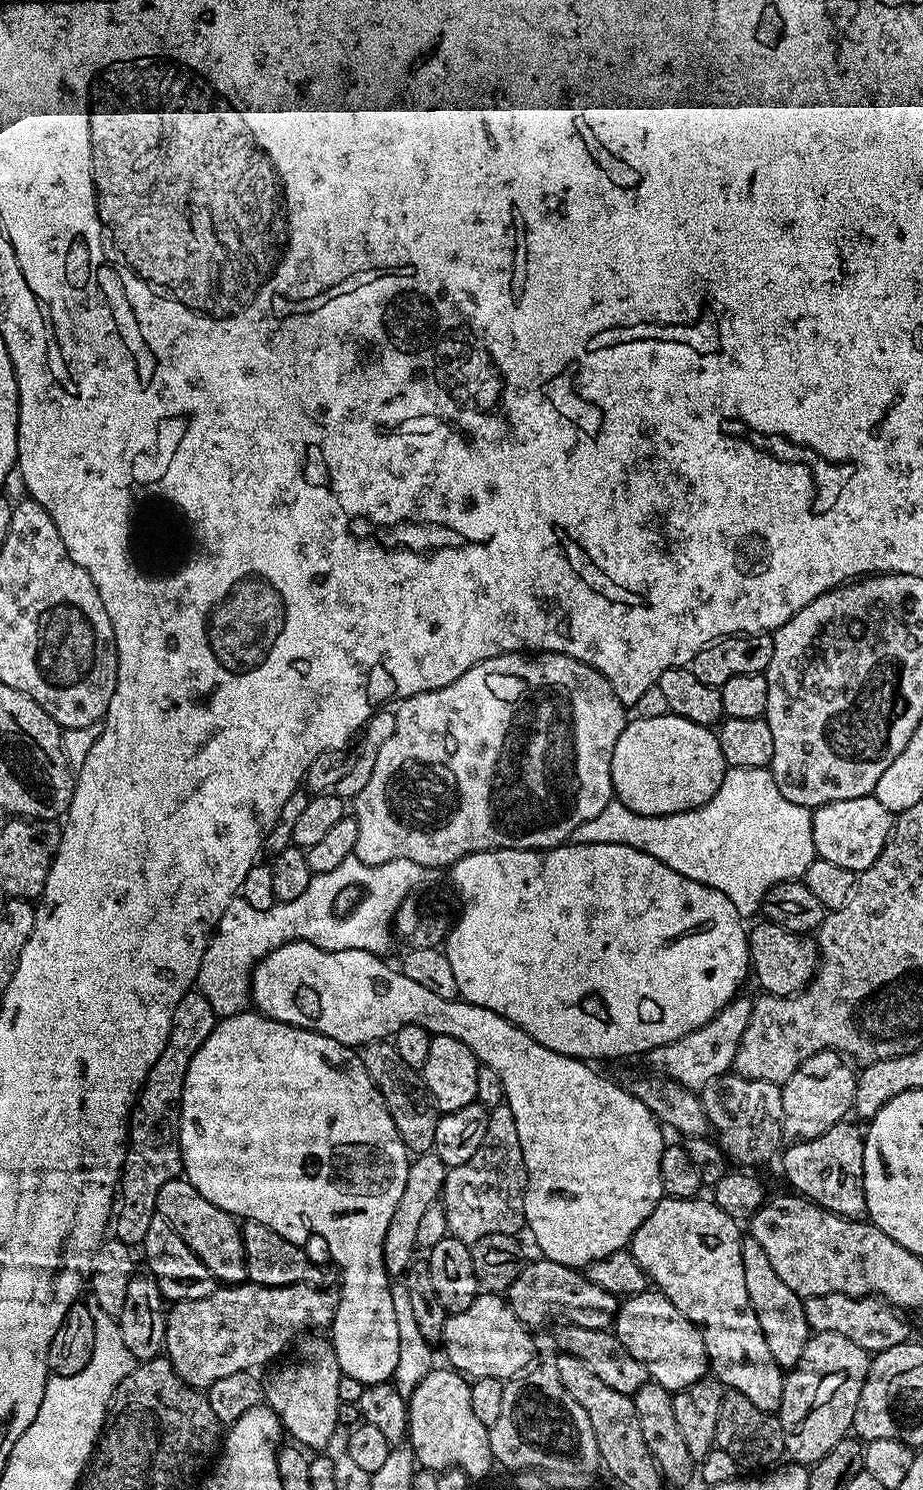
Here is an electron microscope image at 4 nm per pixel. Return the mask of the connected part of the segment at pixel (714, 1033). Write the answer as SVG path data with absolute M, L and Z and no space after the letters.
M751 999L732 1000L710 1022L706 1022L698 1030L686 1034L672 1044L658 1046L654 1051L647 1053L646 1060L649 1060L654 1067L661 1068L664 1071L661 1073L676 1084L681 1084L684 1088L703 1090L710 1081L725 1075L732 1068L740 1039L746 1030L751 1013Z

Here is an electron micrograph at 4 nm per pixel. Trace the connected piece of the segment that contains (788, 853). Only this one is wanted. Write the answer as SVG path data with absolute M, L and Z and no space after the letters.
M729 767L722 778L722 786L718 786L718 794L714 794L710 802L673 816L643 816L631 812L614 798L602 806L602 811L594 814L594 818L573 830L570 840L574 844L625 844L634 850L642 850L670 866L670 870L678 870L678 874L726 894L742 918L755 917L761 911L764 895L775 884L801 879L810 862L818 859L812 841L812 812L790 802L790 798L778 790L768 768Z

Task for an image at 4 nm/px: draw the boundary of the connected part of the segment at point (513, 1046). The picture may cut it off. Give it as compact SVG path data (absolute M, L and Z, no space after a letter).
M292 940L289 944L283 944L281 948L274 949L252 969L250 973L250 1000L263 1015L269 1016L272 1020L286 1022L290 1026L298 1026L318 1034L326 1034L326 1038L334 1038L349 1046L363 1046L375 1040L388 1040L395 1037L396 1032L402 1030L402 1026L410 1026L411 1024L422 1026L432 1036L458 1038L458 1042L470 1046L470 1050L476 1055L477 1061L490 1070L496 1071L498 1078L502 1078L504 1099L514 1114L514 1123L518 1125L518 1142L522 1142L522 1158L528 1171L528 1185L524 1191L524 1223L527 1231L532 1231L532 1236L536 1239L537 1246L540 1247L539 1255L543 1259L562 1262L564 1266L584 1270L595 1260L601 1260L615 1252L625 1251L631 1245L632 1235L636 1233L638 1226L642 1226L642 1222L646 1222L646 1218L650 1218L657 1202L665 1199L660 1163L666 1147L666 1139L664 1140L663 1134L665 1135L665 1133L662 1131L660 1121L652 1115L650 1110L646 1110L646 1106L642 1106L640 1099L632 1095L627 1087L619 1088L618 1085L611 1084L606 1077L599 1076L592 1069L595 1067L591 1063L576 1060L573 1056L566 1054L558 1054L554 1050L546 1050L546 1046L534 1042L534 1038L530 1038L530 1034L523 1032L517 1024L511 1024L505 1016L494 1014L494 1010L490 1010L486 1006L474 1006L470 1001L459 998L443 1000L438 994L426 990L426 986L418 986L418 982L406 978L406 974L399 967L391 968L387 964L388 962L387 959L378 957L373 952L366 950L334 950L328 952L324 948L309 944L306 940Z

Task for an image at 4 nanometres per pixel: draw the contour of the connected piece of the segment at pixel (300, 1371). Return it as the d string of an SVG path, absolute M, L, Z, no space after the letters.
M308 1334L299 1344L300 1357L282 1365L269 1380L267 1378L266 1404L279 1416L283 1431L287 1435L289 1432L297 1440L293 1440L297 1445L324 1450L336 1432L336 1423L342 1420L338 1414L338 1382L342 1373L331 1339L324 1337L323 1340L320 1334Z

